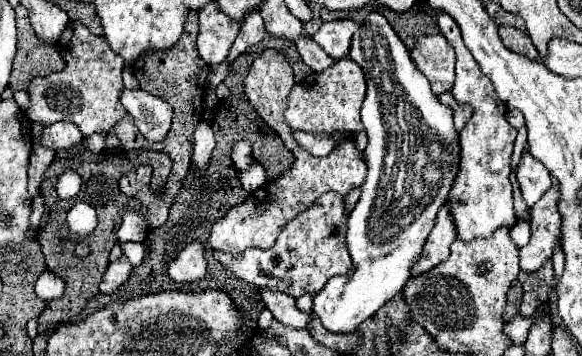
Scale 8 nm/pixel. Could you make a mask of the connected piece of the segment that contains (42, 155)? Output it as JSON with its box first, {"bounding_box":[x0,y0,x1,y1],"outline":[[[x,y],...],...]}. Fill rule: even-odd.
{"bounding_box":[28,145,56,197],"outline":[[[34,145],[32,155],[30,155],[30,169],[28,169],[28,191],[30,191],[32,197],[36,195],[36,191],[40,187],[40,181],[42,181],[42,175],[44,175],[44,169],[52,163],[54,155],[56,155],[54,149]]]}

